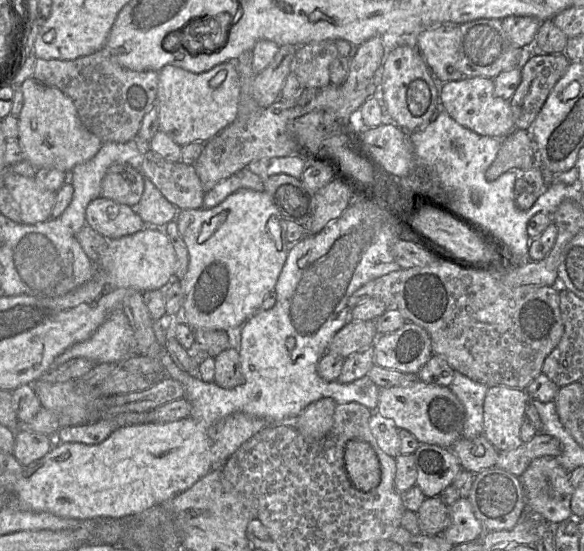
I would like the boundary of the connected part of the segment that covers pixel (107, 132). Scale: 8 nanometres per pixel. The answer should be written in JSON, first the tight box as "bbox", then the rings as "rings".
{"bbox":[33,47,159,143],"rings":[[[105,47],[75,60],[38,59],[33,77],[70,97],[82,124],[102,142],[119,143],[136,137],[144,115],[156,101],[159,83],[159,72],[127,69],[119,65]]]}

